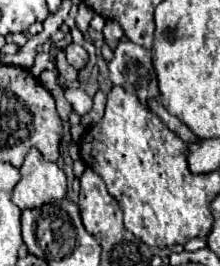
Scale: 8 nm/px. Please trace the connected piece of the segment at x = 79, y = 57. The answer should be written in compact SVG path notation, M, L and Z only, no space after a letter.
M72 42L70 46L66 46L66 58L76 70L82 70L86 66L86 62L88 62L88 52L82 46Z

